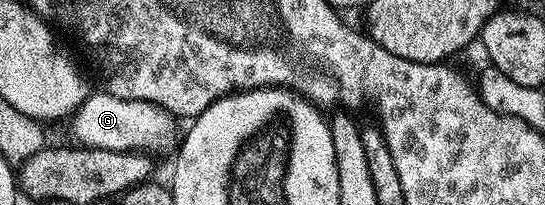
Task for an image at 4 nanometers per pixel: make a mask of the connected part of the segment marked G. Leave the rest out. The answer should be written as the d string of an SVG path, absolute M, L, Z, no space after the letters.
M104 90L90 91L81 107L73 113L71 123L73 132L77 135L76 143L87 148L154 154L153 152L165 152L168 148L176 149L179 144L179 120L173 113L151 102L115 98Z

